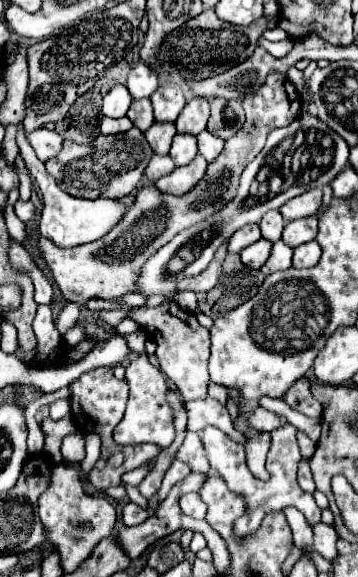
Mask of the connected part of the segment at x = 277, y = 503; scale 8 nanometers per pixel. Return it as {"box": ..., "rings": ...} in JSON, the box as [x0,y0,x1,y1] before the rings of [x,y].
{"box":[201,424,321,542],"rings":[[[287,424],[287,426],[281,426],[277,428],[277,458],[275,458],[275,478],[271,478],[269,482],[261,482],[257,480],[249,468],[247,468],[247,462],[245,462],[245,448],[237,442],[233,442],[227,434],[223,434],[221,430],[213,428],[213,426],[207,426],[203,432],[201,432],[201,442],[205,454],[207,454],[207,460],[211,464],[213,470],[217,470],[221,474],[221,478],[227,482],[227,486],[233,490],[233,492],[239,492],[245,496],[247,500],[247,512],[240,518],[235,520],[233,524],[233,534],[239,542],[245,542],[247,536],[253,536],[259,526],[261,526],[261,520],[265,516],[267,510],[283,510],[285,506],[295,506],[297,510],[301,510],[305,514],[305,518],[309,520],[309,524],[317,524],[321,520],[321,510],[319,506],[315,504],[313,496],[303,492],[297,484],[297,466],[301,462],[301,454],[299,454],[299,444],[297,444],[297,428]]]}

